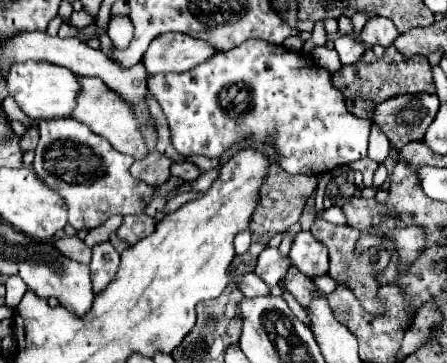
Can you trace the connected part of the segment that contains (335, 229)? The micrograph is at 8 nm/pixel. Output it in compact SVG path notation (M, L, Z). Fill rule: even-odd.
M316 220L310 232L312 232L322 244L326 244L326 248L330 250L330 272L328 272L328 274L330 274L334 280L338 280L340 284L348 286L348 288L354 292L354 296L360 300L360 304L362 304L362 308L364 308L366 312L376 314L376 316L386 314L388 308L386 308L384 300L378 298L380 282L376 280L374 272L382 272L382 270L388 266L388 262L390 262L390 258L388 258L390 250L371 247L368 248L368 250L362 250L360 256L358 256L358 254L356 254L356 242L358 242L361 232L350 228L350 226L330 224L330 222L326 222L326 220ZM376 255L378 258L377 264L372 260Z

